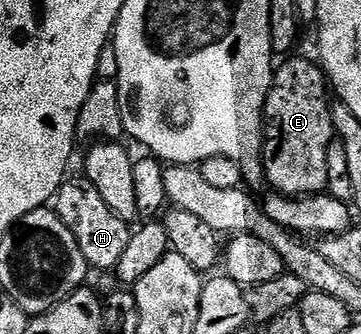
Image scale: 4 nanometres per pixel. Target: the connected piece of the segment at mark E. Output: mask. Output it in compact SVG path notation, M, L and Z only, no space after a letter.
M289 59L282 67L280 64L265 99L261 162L265 164L265 183L279 195L319 195L327 188L327 149L335 138L331 87L324 70L313 63L309 59Z

